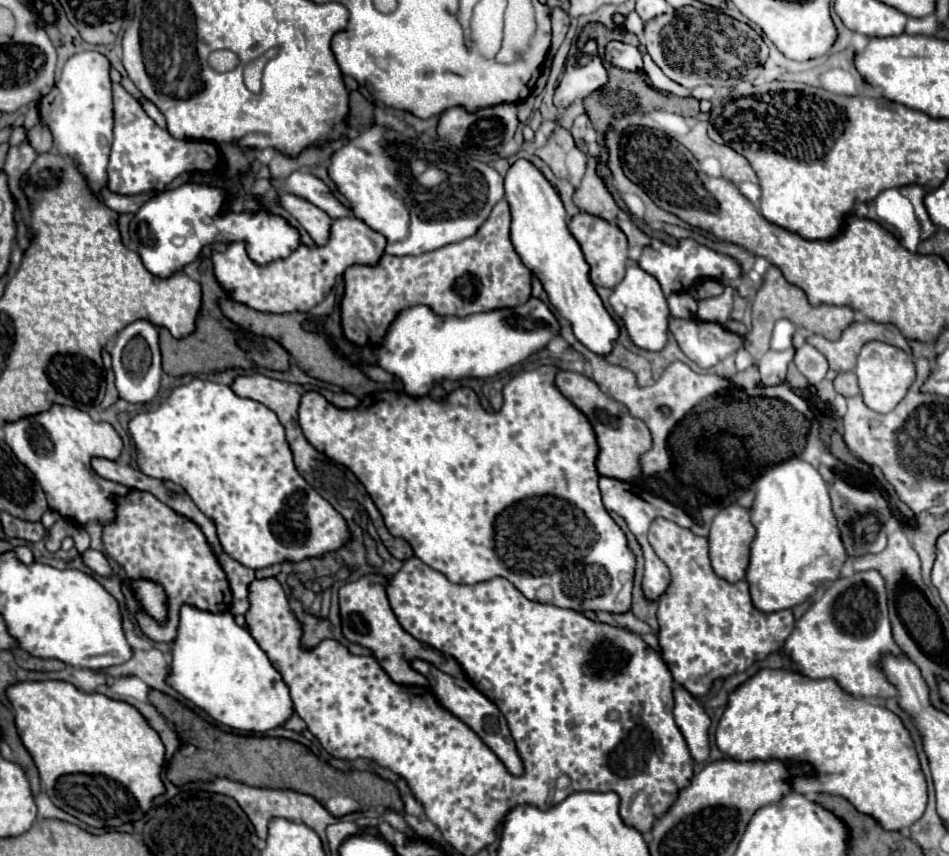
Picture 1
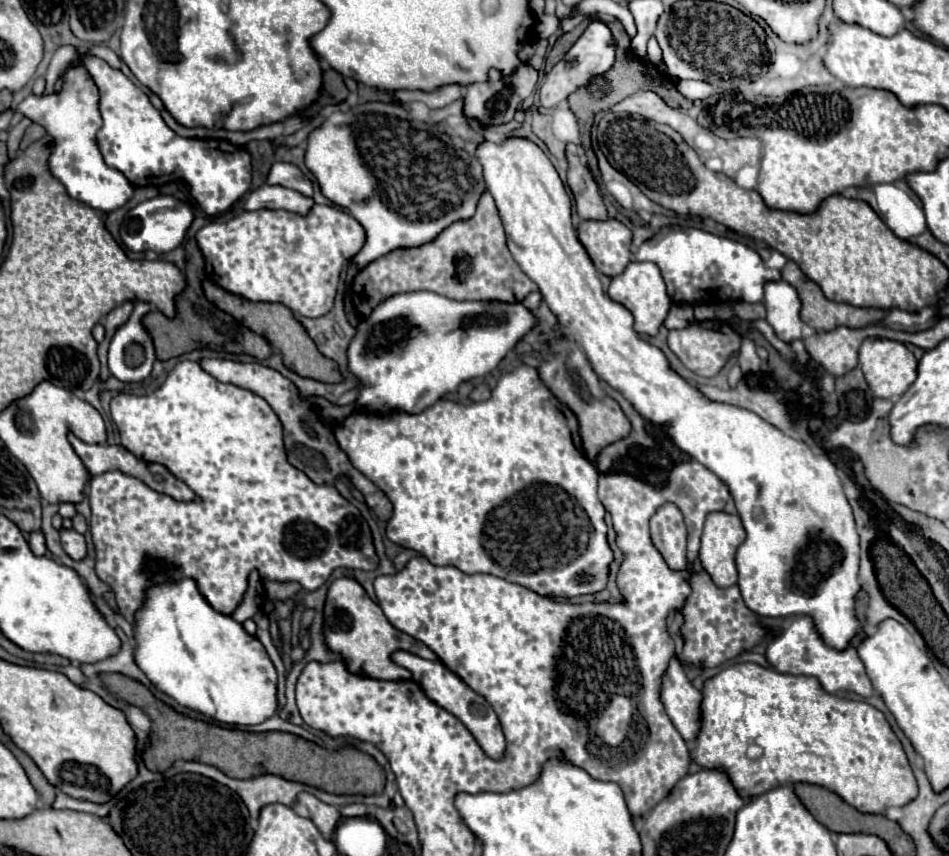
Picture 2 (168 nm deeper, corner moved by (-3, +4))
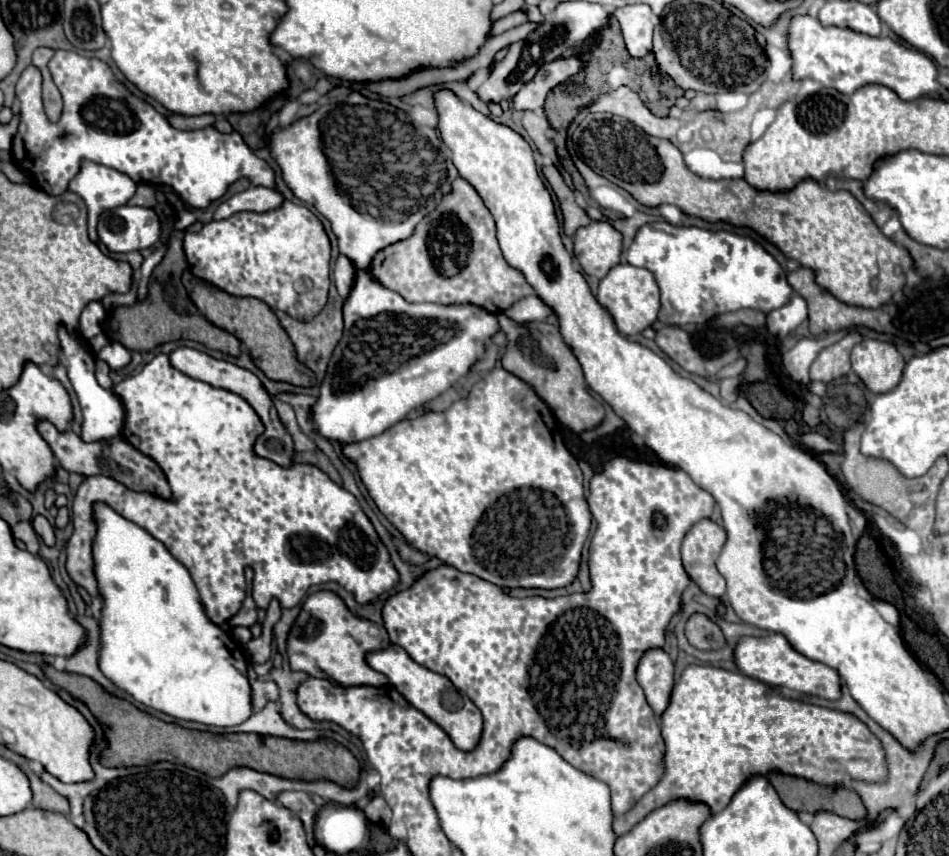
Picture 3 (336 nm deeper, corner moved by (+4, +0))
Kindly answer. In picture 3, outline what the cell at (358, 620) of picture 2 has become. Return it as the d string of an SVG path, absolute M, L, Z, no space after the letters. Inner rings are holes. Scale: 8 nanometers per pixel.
M331 590L313 592L305 600L303 610L287 640L293 670L303 670L315 678L325 678L341 686L385 686L387 676L371 670L365 658L369 652L385 650L389 646L389 634L383 626L355 616L345 606L343 598Z

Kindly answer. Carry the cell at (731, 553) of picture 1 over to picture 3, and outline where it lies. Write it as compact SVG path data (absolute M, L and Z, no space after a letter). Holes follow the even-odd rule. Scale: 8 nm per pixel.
M713 520L697 522L683 540L683 566L697 586L713 596L725 596L725 578L719 574L715 562L727 542L727 532Z

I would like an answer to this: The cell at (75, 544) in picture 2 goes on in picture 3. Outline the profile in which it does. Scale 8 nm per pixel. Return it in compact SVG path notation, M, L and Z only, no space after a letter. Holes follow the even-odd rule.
M37 516L33 520L33 530L43 538L43 542L47 546L55 546L55 526L49 524L49 520L45 516Z

